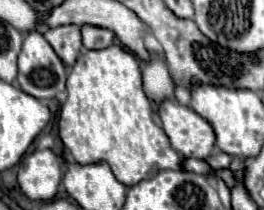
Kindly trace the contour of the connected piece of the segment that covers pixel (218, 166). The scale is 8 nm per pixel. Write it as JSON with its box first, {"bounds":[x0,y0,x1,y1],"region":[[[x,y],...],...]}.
{"bounds":[206,150,232,170],"region":[[[214,150],[212,156],[206,158],[206,164],[208,164],[212,170],[226,170],[228,164],[230,164],[230,160],[232,160],[232,158],[230,158],[228,154],[224,154],[224,152],[220,152],[220,150]]]}

